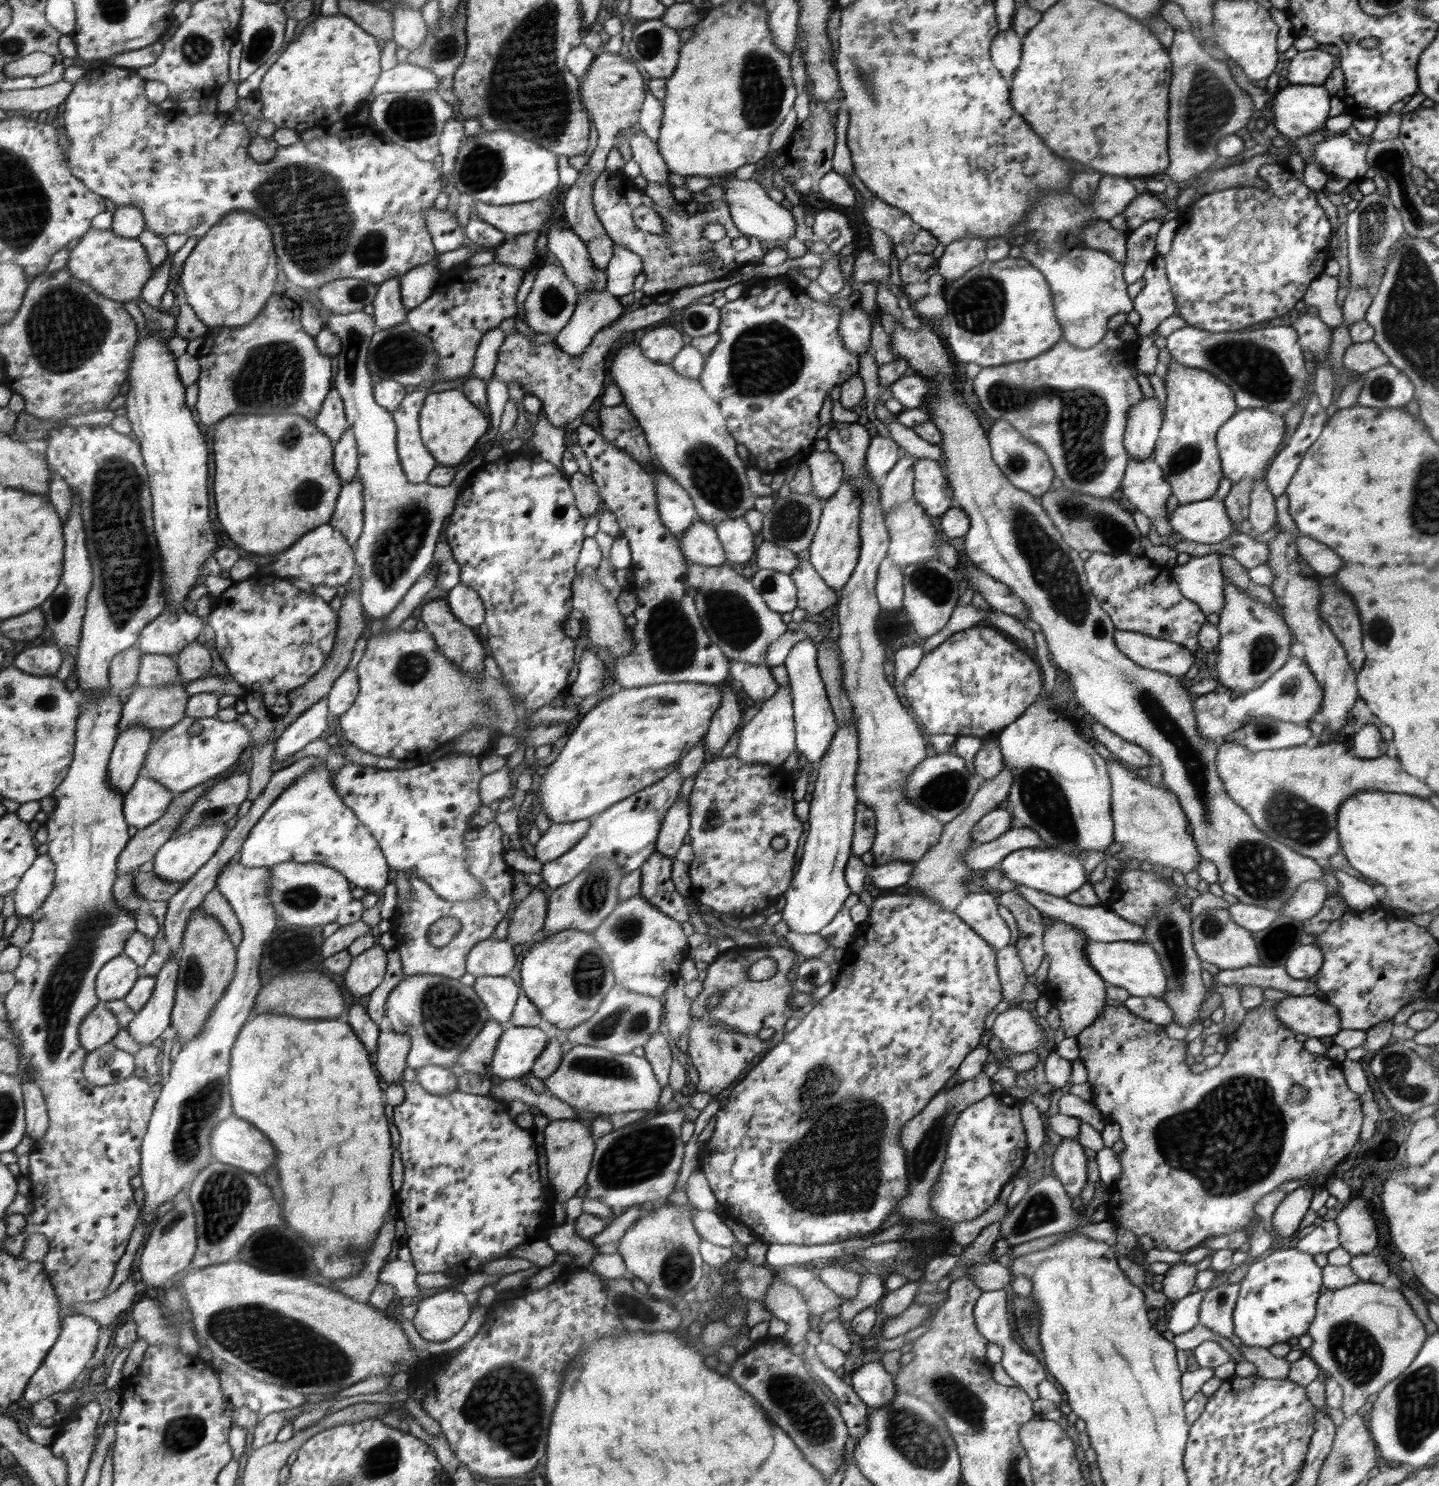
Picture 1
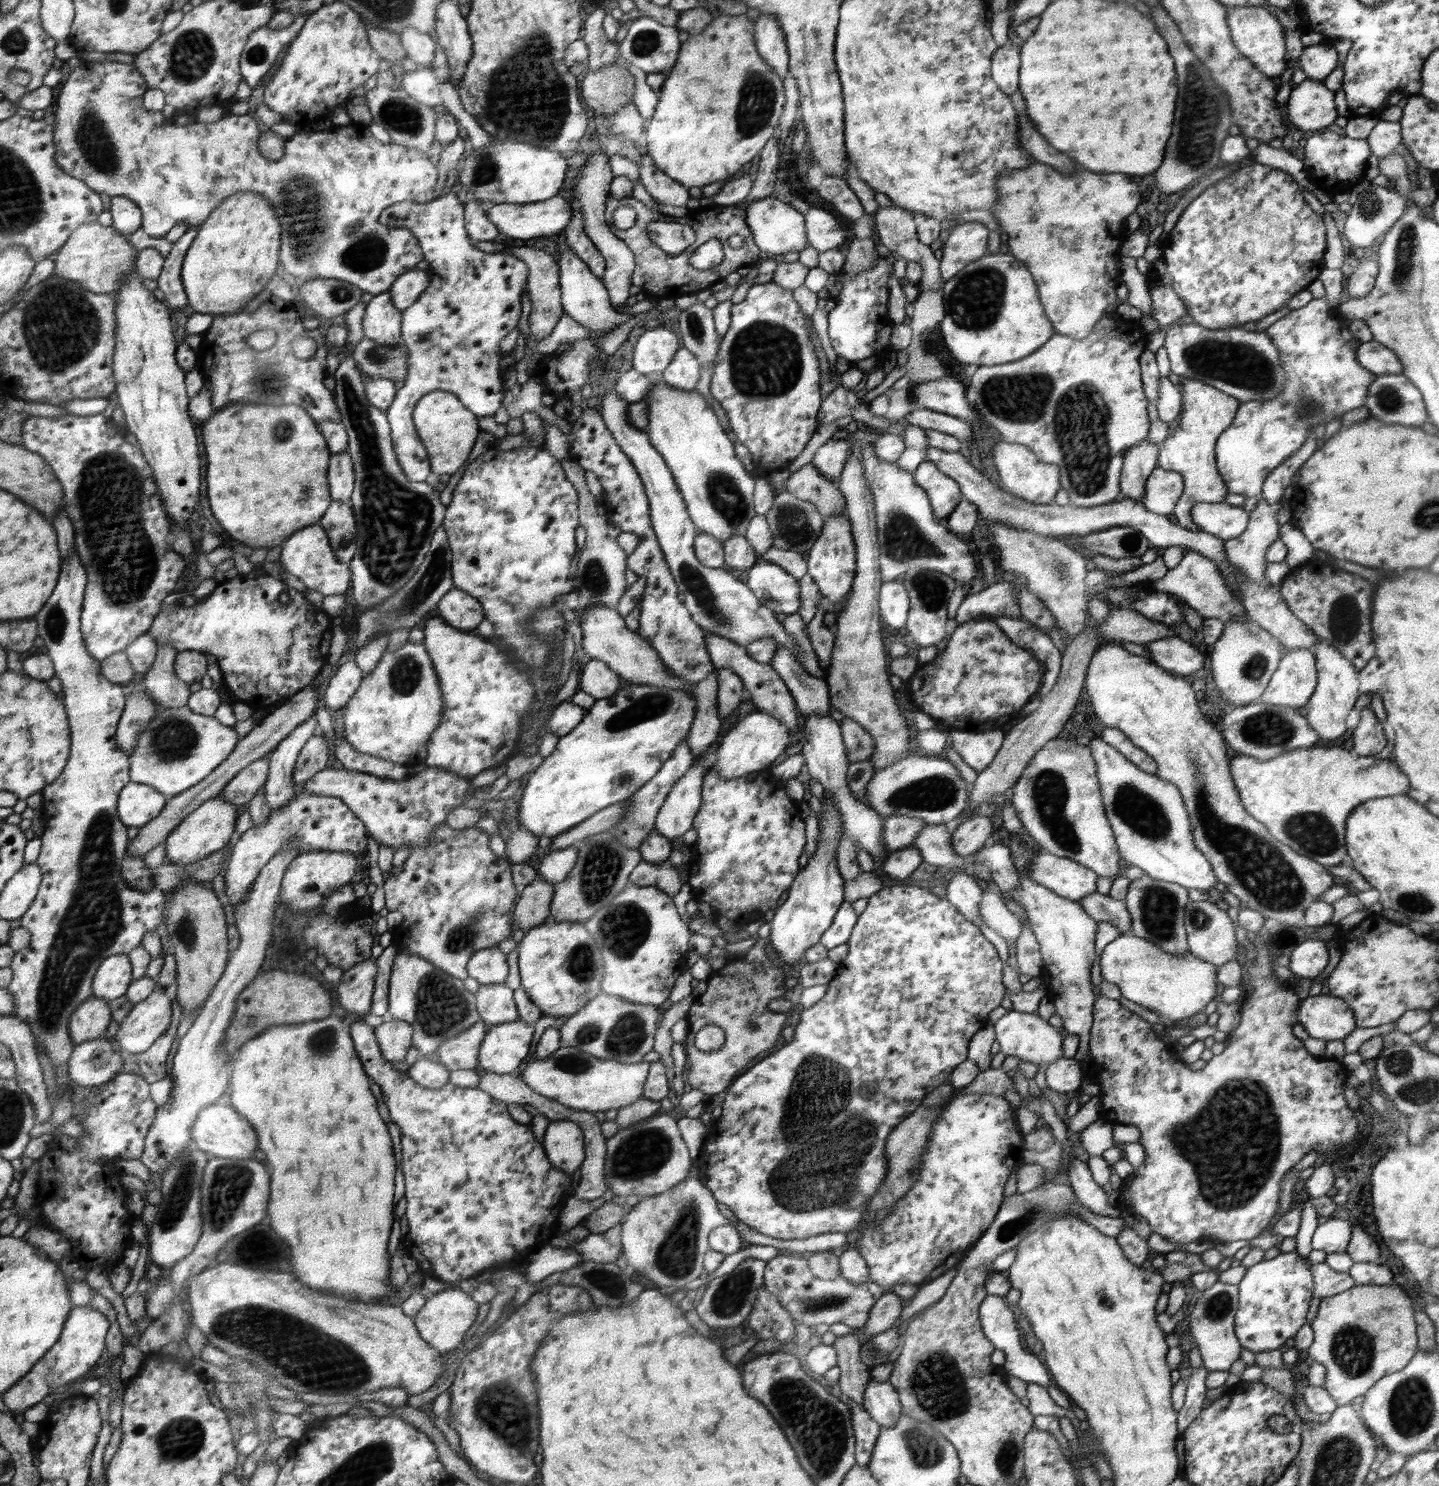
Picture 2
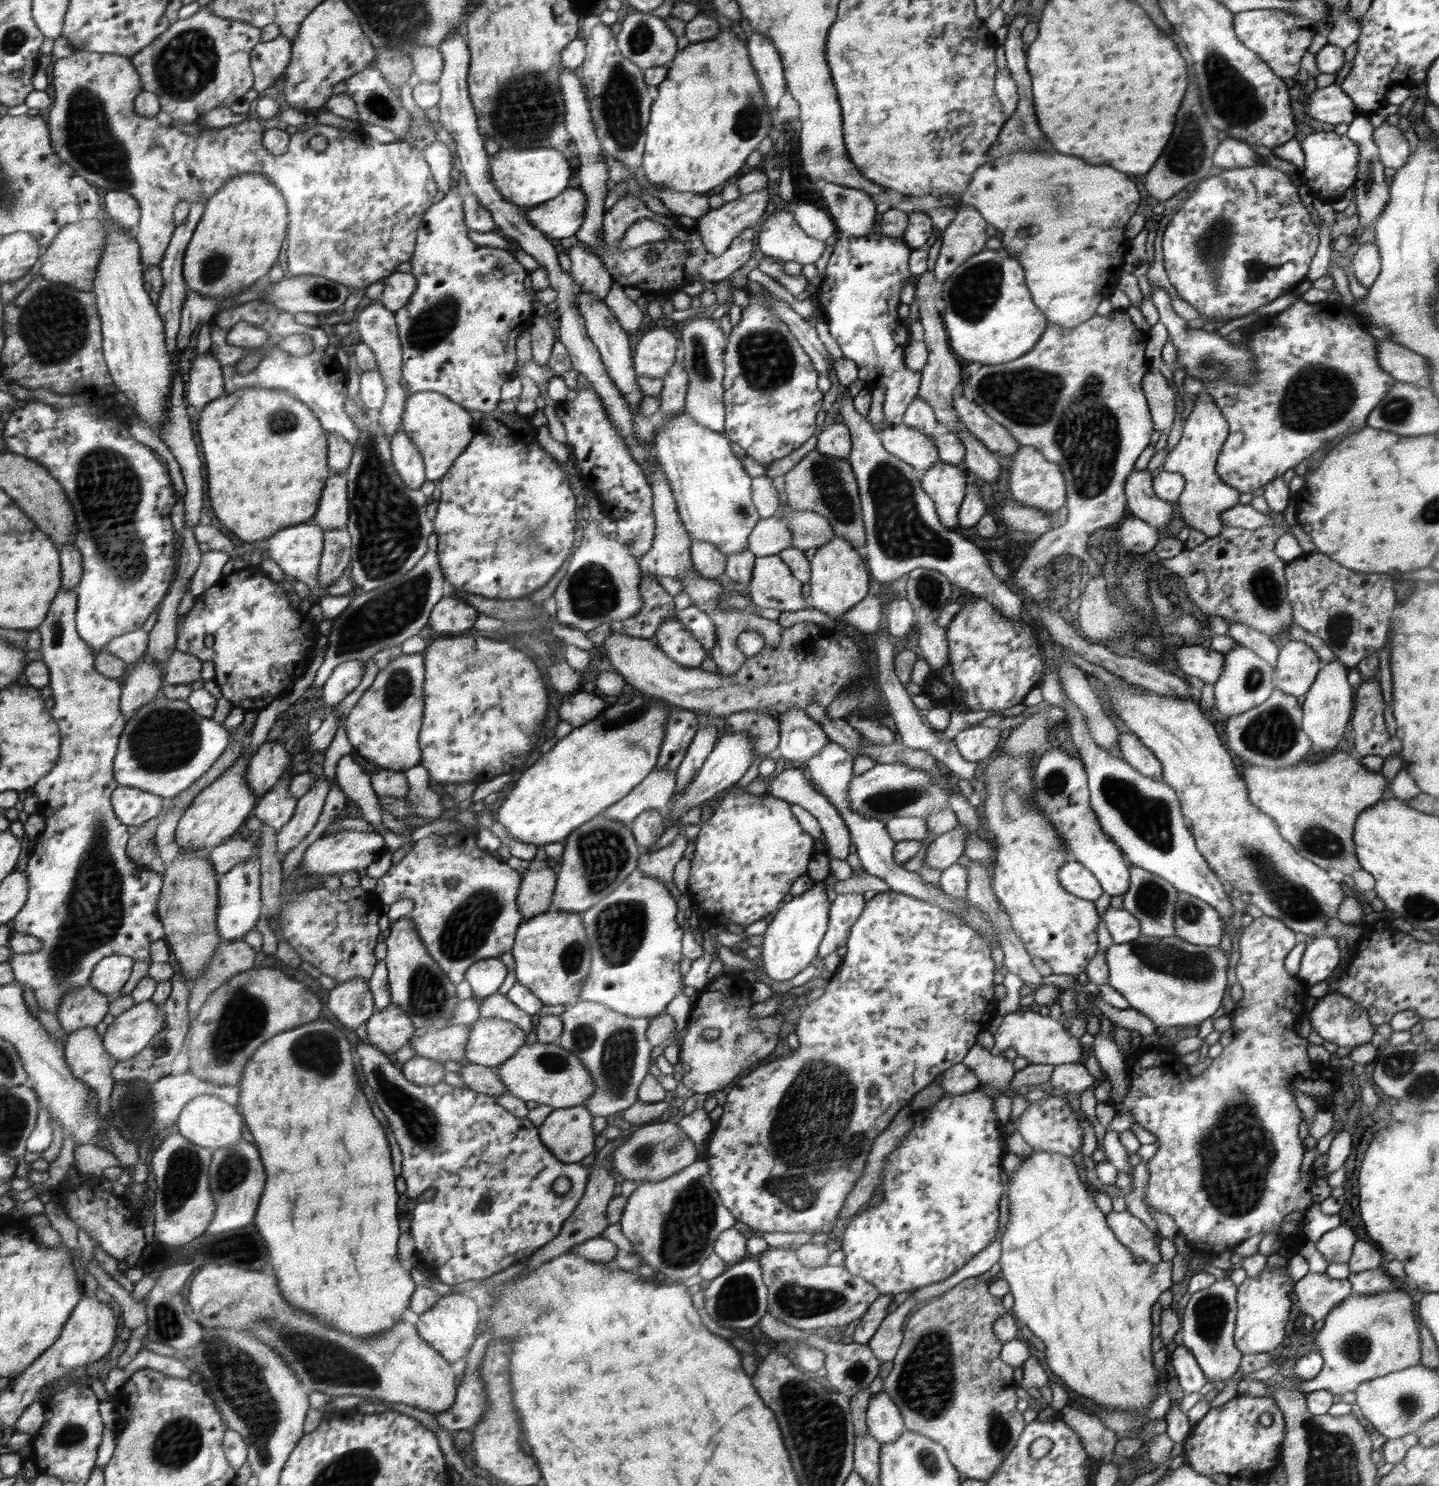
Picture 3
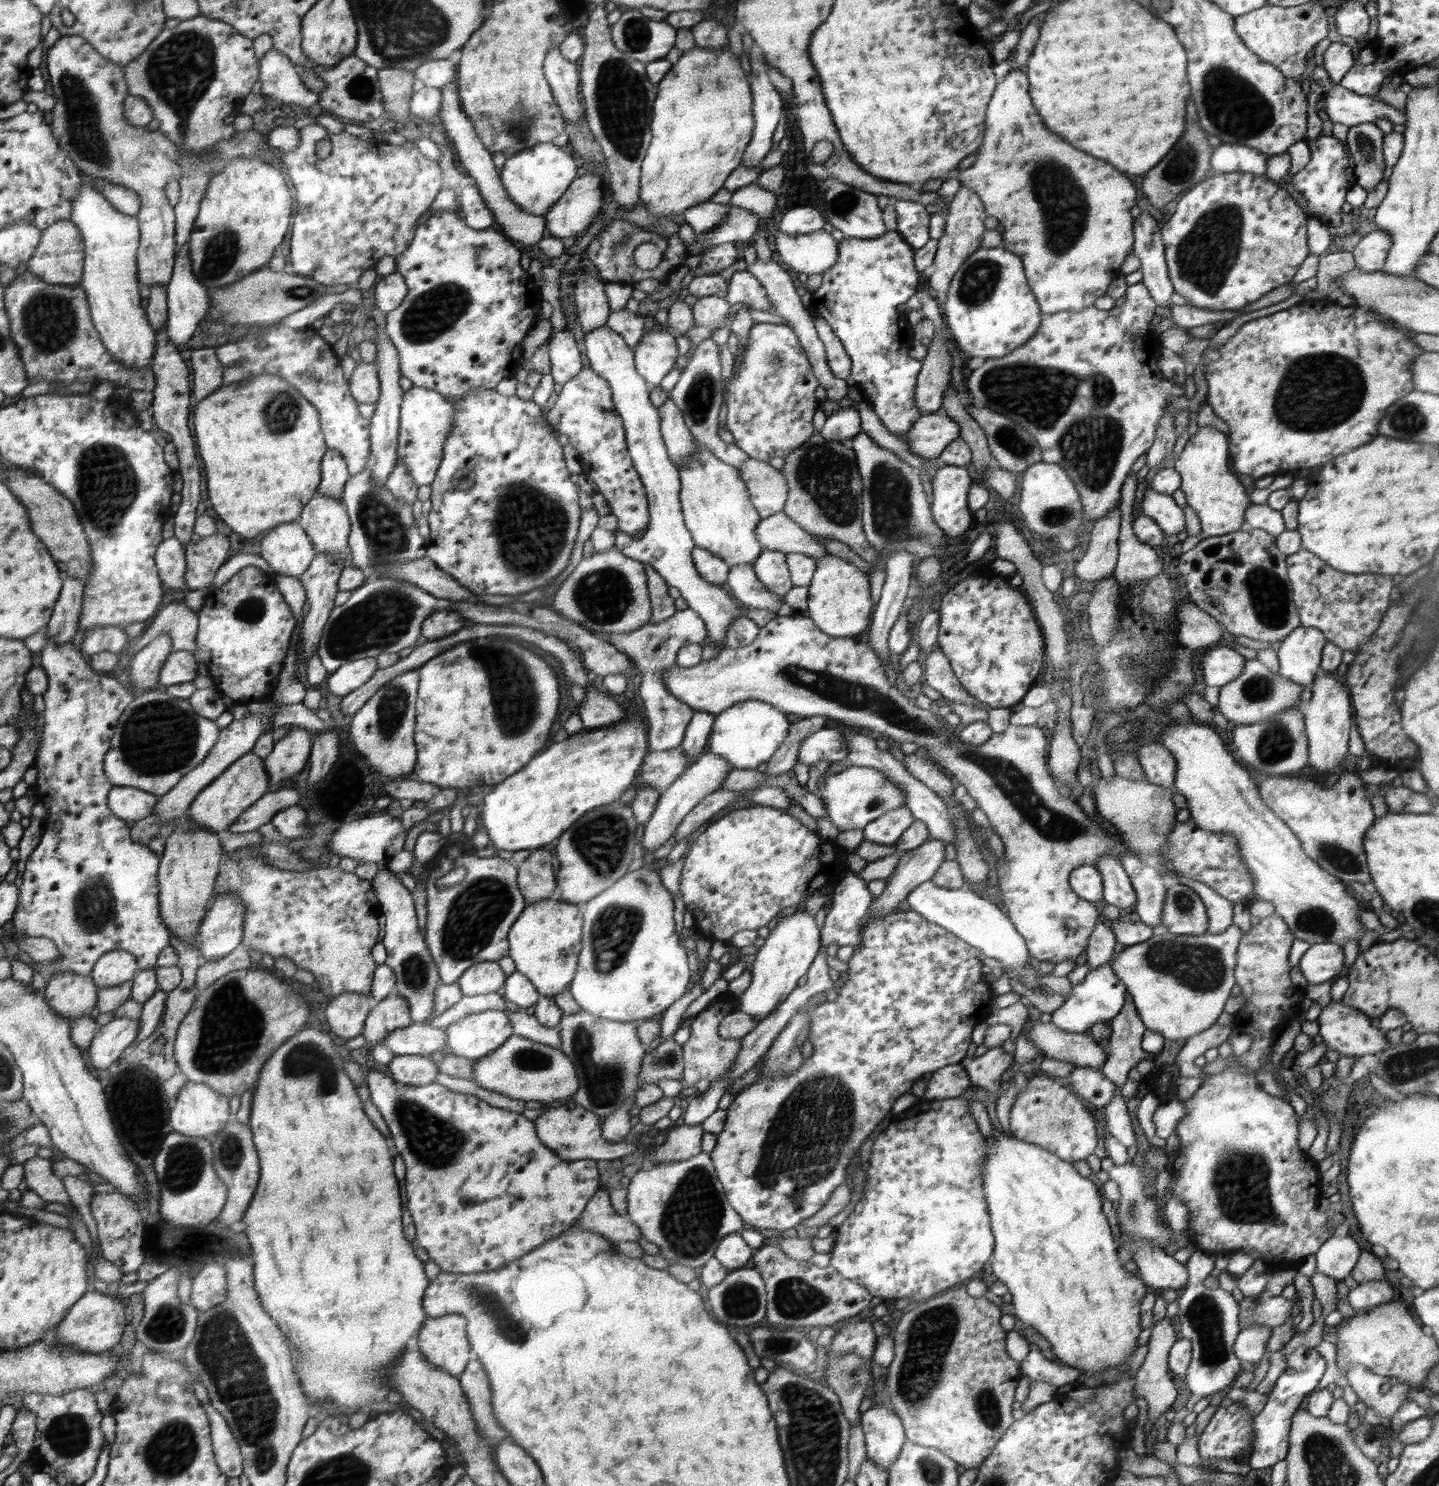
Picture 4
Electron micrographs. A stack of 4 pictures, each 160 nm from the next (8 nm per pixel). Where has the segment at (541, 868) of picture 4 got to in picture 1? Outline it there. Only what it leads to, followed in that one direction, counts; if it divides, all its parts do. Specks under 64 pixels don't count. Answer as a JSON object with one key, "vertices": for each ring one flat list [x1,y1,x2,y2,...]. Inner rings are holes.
{"vertices":[[533,889,523,898,510,916,507,940,514,944,524,944,534,938,534,934,545,923,548,898,539,889]]}

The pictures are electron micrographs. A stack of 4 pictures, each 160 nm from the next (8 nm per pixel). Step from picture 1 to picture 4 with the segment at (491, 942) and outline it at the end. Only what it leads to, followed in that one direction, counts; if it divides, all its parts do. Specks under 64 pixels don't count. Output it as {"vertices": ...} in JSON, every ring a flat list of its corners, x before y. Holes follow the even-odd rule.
{"vertices":[[479,962,463,972,457,983,460,985,463,996,476,996,496,992,504,986,506,974,500,970,496,962]]}

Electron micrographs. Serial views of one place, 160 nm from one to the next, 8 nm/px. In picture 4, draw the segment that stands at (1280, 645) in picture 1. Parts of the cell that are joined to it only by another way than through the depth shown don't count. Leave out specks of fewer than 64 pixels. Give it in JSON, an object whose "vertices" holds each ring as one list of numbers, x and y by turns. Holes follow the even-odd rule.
{"vertices":[[1257,659,1247,660,1242,674,1219,688,1218,710,1231,725,1254,724,1263,720,1272,720,1284,709,1298,707,1300,694,1306,686,1286,680,1280,674,1274,674]]}

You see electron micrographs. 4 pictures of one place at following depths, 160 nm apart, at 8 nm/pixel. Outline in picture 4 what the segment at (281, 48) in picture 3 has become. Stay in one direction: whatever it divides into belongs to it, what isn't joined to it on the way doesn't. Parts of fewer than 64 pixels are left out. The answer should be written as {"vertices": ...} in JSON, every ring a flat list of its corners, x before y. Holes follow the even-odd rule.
{"vertices":[[271,48,260,60,261,93,300,107,311,107,319,102,319,94,306,88,301,80,300,69,290,62,288,56]]}

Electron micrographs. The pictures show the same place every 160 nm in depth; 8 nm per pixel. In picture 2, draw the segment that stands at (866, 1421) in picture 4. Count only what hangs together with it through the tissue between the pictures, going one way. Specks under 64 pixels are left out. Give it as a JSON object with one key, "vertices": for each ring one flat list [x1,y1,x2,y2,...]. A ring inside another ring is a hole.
{"vertices":[[872,1377,864,1389,863,1407,871,1414,871,1417,883,1427,891,1427,901,1417,901,1402,896,1389,888,1382,879,1382]]}

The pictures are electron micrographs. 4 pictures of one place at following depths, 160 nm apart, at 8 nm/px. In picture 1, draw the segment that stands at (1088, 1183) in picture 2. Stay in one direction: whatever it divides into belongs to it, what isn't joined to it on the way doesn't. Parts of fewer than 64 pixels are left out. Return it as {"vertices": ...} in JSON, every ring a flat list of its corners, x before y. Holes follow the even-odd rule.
{"vertices":[[1070,1138,1058,1140,1058,1146,1053,1156,1053,1167,1056,1178,1063,1184,1065,1191,1076,1198,1086,1185,1087,1162,1086,1150]]}

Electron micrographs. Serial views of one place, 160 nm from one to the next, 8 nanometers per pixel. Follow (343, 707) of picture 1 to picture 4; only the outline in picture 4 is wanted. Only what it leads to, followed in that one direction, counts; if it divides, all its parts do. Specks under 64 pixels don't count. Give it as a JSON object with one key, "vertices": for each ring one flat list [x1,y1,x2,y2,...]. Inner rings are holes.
{"vertices":[[364,658,355,662,348,662,341,669,326,679,328,690,334,696,346,696,359,686,366,684,379,670,379,664,375,658]]}

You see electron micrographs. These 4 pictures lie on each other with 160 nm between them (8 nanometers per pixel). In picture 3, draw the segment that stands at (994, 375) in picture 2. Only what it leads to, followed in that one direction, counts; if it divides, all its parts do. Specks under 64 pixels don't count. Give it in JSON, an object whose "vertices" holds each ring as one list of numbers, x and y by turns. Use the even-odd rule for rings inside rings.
{"vertices":[[1114,310,1108,316,1095,314,1088,321,1070,329,1067,327,1060,327,1059,325,1048,324,1047,331,1037,342,1036,348,1032,349,1032,354,1024,354,1024,358,1018,358,1016,362,1010,361,998,365,979,365,980,368,976,368,978,372,970,372,969,378,964,382,964,397,980,405,982,410,984,410,992,420,995,420,998,424,1007,428,1008,432,1020,445,1033,446,1036,450,1041,451,1043,457,1050,462,1056,463,1060,467,1060,472,1064,475,1067,490,1065,504,1066,508,1068,508,1066,522,1064,522,1062,526,1056,528,1056,530,1052,530,1046,533,1046,535,1040,536,1040,538,1036,540,1036,544,1032,546,1032,550,1028,552,1028,558,1026,558,1024,563,1015,571,1014,582,1023,595,1032,597,1050,587,1050,578,1045,578,1044,576,1036,578,1034,577,1035,571,1046,566,1048,562,1055,562,1066,555,1076,555,1079,558,1086,557,1087,541,1090,535,1099,528,1112,525,1116,527,1123,516,1128,512,1124,485,1130,472,1135,468,1138,457,1142,454,1142,451,1150,445,1150,435,1153,432,1153,420,1141,385,1144,374,1148,372,1151,366,1146,362,1146,356,1144,356,1145,348,1134,348,1134,346,1138,346,1138,344,1142,342,1142,332,1136,334,1136,332,1134,332,1134,326,1132,319,1125,310]]}

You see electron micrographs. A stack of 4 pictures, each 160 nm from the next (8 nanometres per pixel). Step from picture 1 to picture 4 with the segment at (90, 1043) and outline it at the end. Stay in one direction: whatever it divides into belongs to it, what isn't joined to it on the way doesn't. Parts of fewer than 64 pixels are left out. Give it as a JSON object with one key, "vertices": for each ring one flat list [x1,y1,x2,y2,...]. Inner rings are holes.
{"vertices":[[57,972,47,981,48,1003,60,1015,75,1021,94,1014,94,1010,98,1008,100,987,95,983,95,978,92,975]]}

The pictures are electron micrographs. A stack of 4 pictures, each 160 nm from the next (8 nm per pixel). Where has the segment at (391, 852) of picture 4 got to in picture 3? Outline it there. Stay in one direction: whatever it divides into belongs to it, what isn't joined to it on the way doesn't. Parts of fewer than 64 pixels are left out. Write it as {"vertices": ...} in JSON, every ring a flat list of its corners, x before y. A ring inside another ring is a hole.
{"vertices":[[342,830,338,833,327,835,324,834,310,846,306,848,302,861,299,862,302,874,306,876,314,876,318,880,322,880,324,876,329,874,340,875,350,870,364,873,366,868,376,862,380,856,384,856,389,850,384,845,384,839,378,831,357,832,353,830]]}

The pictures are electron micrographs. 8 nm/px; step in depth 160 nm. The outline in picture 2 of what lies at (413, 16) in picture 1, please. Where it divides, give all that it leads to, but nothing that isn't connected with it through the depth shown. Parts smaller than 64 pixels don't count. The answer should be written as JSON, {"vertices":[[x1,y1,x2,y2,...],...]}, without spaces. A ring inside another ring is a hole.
{"vertices":[[414,27,404,29,399,37,407,58,422,68,430,69,435,57,435,40]]}

